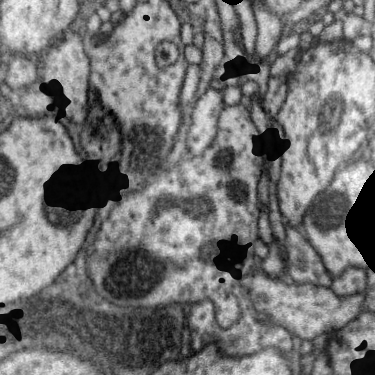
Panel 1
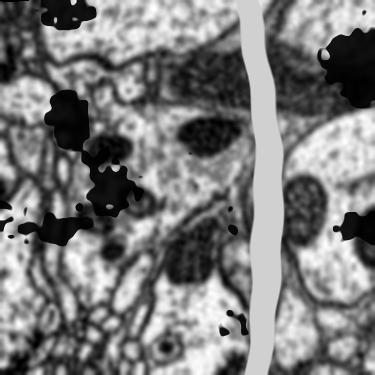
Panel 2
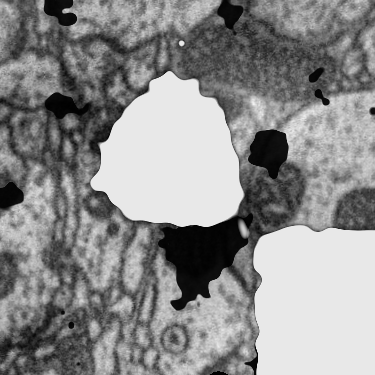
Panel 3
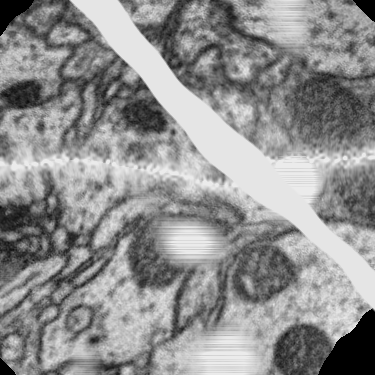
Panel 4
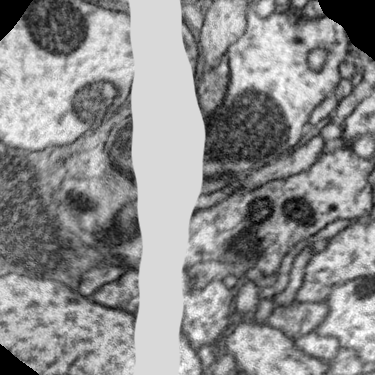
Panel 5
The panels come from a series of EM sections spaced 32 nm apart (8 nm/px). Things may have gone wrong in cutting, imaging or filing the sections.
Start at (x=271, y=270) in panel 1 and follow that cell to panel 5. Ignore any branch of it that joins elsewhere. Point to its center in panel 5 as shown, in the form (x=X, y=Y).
(x=247, y=297)

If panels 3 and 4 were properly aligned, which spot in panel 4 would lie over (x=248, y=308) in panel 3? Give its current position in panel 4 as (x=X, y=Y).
(x=159, y=343)

